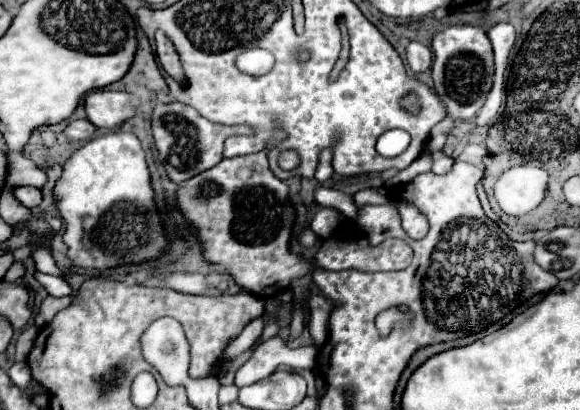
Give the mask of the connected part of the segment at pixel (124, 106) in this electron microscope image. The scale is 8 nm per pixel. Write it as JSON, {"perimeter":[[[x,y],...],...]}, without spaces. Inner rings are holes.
{"perimeter":[[[95,89],[85,97],[87,119],[99,129],[111,129],[135,115],[127,93]]]}

